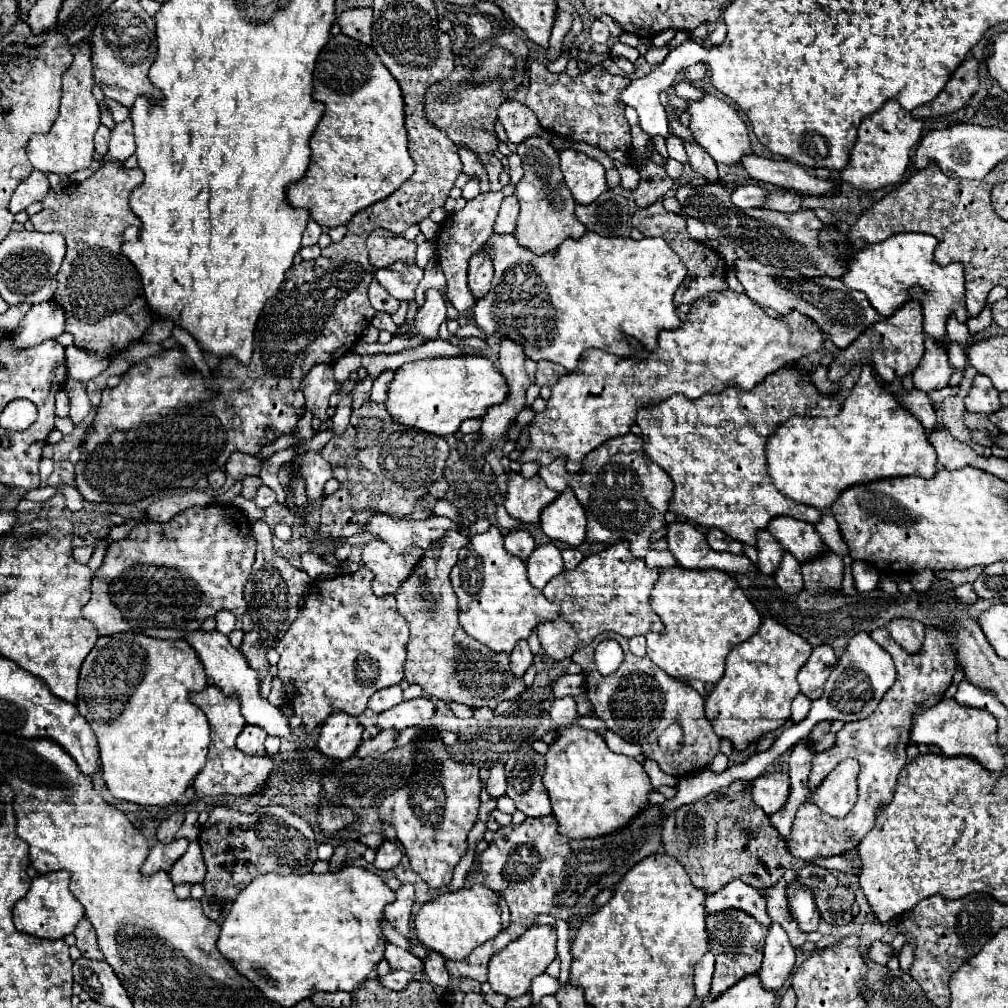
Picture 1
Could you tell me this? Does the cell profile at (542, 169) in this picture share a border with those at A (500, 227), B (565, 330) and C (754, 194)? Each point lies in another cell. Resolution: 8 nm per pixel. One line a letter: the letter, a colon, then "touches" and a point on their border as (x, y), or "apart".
A: touches (516, 222)
B: touches (545, 252)
C: apart

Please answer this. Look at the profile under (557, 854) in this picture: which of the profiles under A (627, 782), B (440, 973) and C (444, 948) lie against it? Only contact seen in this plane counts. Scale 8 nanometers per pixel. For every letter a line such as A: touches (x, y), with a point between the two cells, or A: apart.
A: touches (599, 834)
B: touches (447, 969)
C: touches (475, 948)

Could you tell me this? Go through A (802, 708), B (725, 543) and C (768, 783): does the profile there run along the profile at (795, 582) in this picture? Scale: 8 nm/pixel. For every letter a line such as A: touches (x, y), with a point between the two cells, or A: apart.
A: apart
B: apart
C: apart

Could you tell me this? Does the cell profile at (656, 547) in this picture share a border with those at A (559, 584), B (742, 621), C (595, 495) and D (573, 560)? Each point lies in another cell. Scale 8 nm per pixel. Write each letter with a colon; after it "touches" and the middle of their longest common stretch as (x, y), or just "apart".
A: touches (650, 566)
B: touches (668, 567)
C: touches (647, 551)
D: apart

